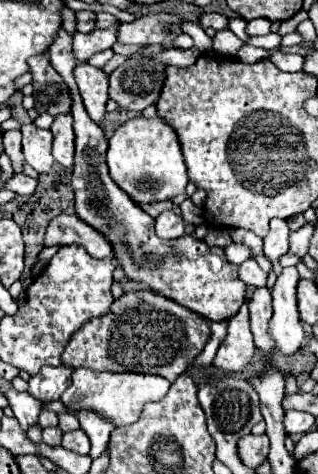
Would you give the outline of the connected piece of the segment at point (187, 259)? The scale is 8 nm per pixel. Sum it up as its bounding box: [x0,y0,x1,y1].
[48,29,246,323]

